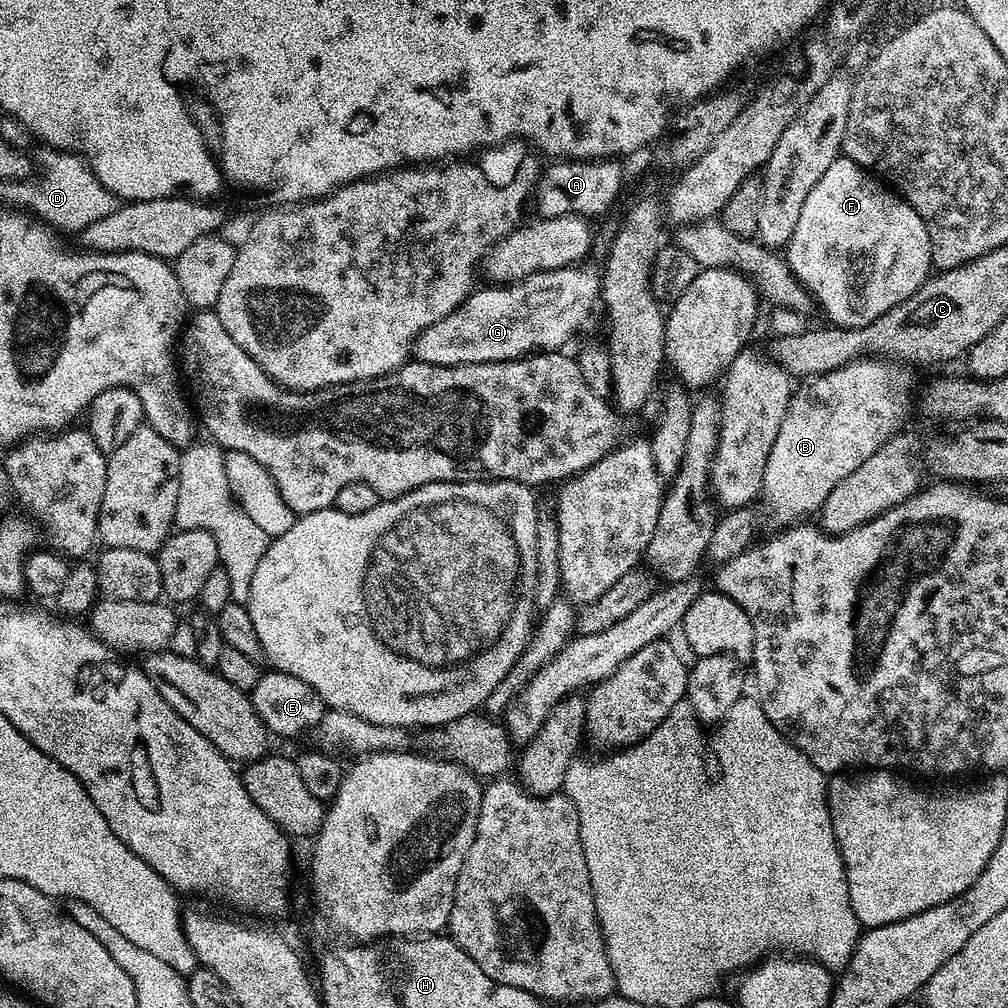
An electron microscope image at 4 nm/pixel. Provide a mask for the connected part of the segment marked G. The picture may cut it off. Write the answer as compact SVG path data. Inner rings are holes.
M585 266L559 268L535 272L515 284L477 287L468 299L458 306L442 322L434 322L419 336L414 345L415 359L423 364L438 366L458 366L478 362L498 362L499 360L518 360L522 356L538 352L554 352L563 349L564 343L583 326L602 296L602 276L599 271Z

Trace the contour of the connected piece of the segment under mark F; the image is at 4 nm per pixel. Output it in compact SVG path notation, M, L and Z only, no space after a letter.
M843 154L830 162L826 174L822 174L814 190L810 190L802 205L802 214L798 214L798 226L794 226L786 259L790 270L800 279L818 308L832 319L829 321L835 327L842 329L861 328L882 318L882 314L894 306L906 304L928 281L934 268L926 222L922 222L916 211L895 191L885 187L869 169Z

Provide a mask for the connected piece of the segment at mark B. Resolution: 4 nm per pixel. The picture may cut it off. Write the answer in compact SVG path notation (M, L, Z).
M884 358L853 360L838 370L811 377L793 391L790 406L786 406L786 418L782 418L778 438L774 438L770 459L766 461L766 474L762 474L760 487L769 518L780 524L776 526L795 526L815 517L826 502L826 494L830 494L846 474L854 474L866 458L873 456L891 436L905 427L904 419L914 408L914 396L910 394L912 376L907 371L911 372L907 367Z

